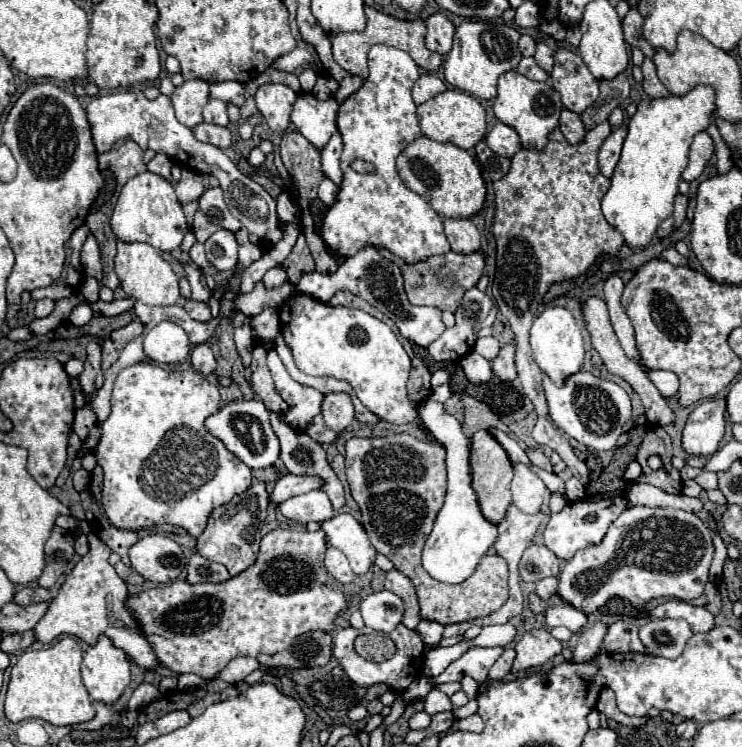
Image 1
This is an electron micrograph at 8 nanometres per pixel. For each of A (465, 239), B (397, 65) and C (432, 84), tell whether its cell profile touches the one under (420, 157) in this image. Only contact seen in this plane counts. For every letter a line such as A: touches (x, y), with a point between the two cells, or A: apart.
A: touches (457, 217)
B: touches (408, 187)
C: apart

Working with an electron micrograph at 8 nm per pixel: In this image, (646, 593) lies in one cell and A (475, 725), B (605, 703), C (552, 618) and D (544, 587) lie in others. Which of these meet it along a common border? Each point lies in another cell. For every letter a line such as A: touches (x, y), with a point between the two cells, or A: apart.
A: apart
B: apart
C: touches (576, 608)
D: touches (557, 584)

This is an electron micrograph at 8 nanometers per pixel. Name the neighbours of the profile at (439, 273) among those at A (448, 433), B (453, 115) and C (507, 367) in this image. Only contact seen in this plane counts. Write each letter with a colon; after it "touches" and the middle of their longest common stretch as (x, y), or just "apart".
A: apart
B: apart
C: apart

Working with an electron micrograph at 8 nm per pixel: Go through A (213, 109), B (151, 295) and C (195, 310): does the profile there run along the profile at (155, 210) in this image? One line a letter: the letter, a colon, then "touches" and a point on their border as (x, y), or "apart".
A: apart
B: touches (141, 242)
C: apart

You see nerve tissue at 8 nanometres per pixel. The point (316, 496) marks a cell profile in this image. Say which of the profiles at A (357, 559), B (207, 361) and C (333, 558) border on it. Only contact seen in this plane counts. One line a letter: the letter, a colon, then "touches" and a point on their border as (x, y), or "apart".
A: touches (328, 518)
B: apart
C: apart

